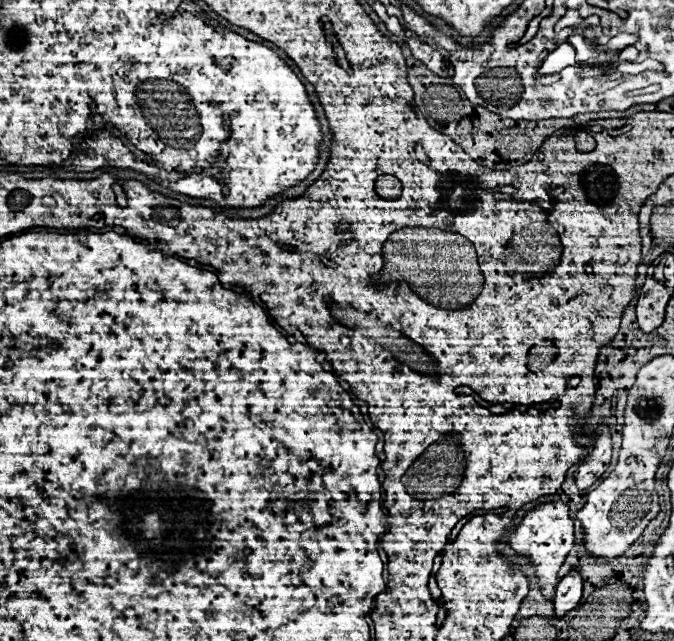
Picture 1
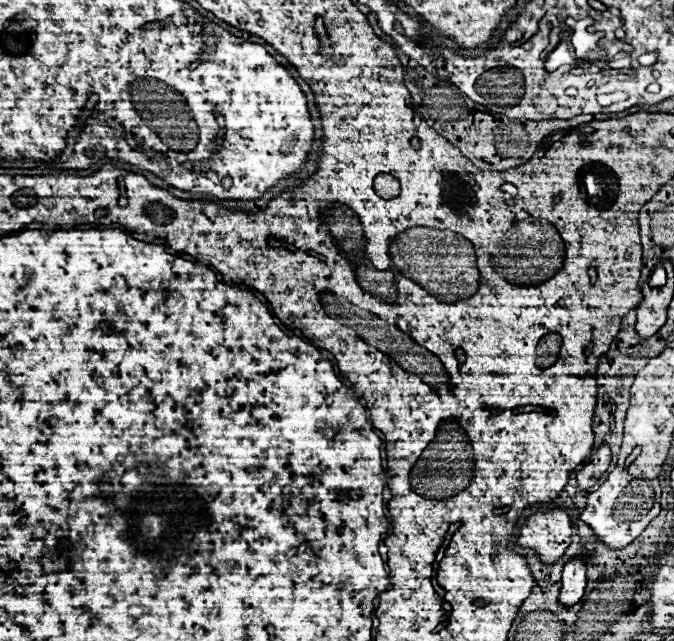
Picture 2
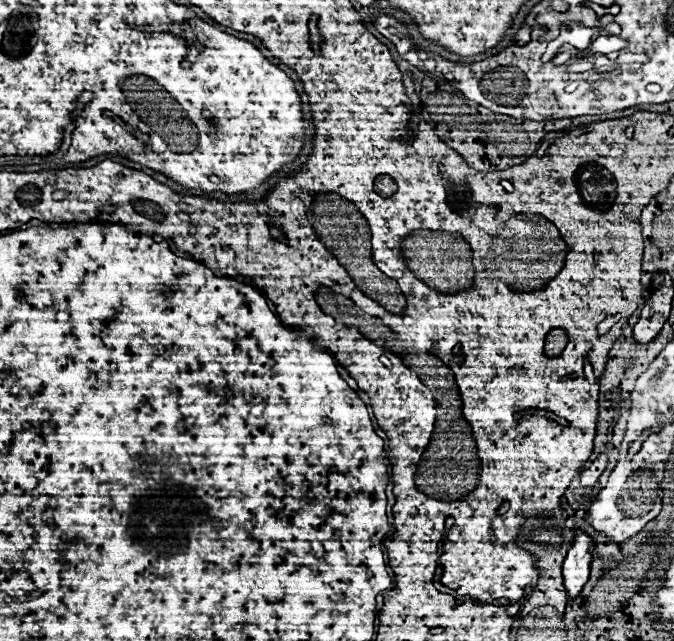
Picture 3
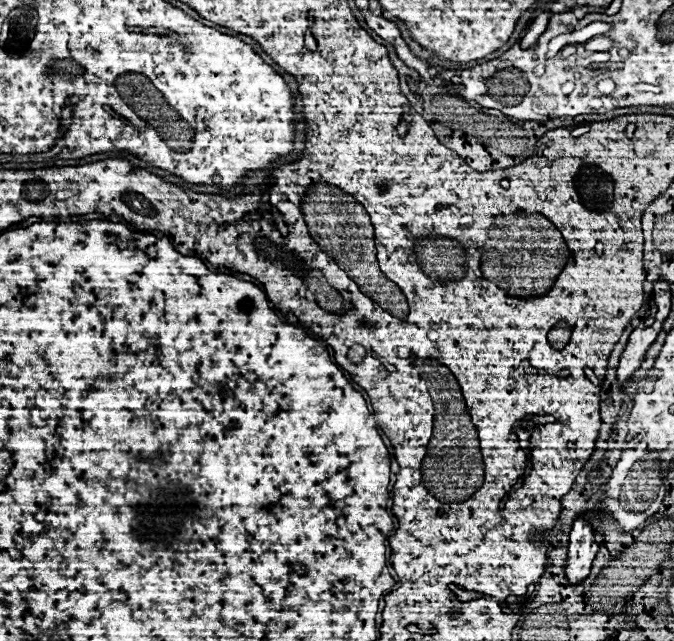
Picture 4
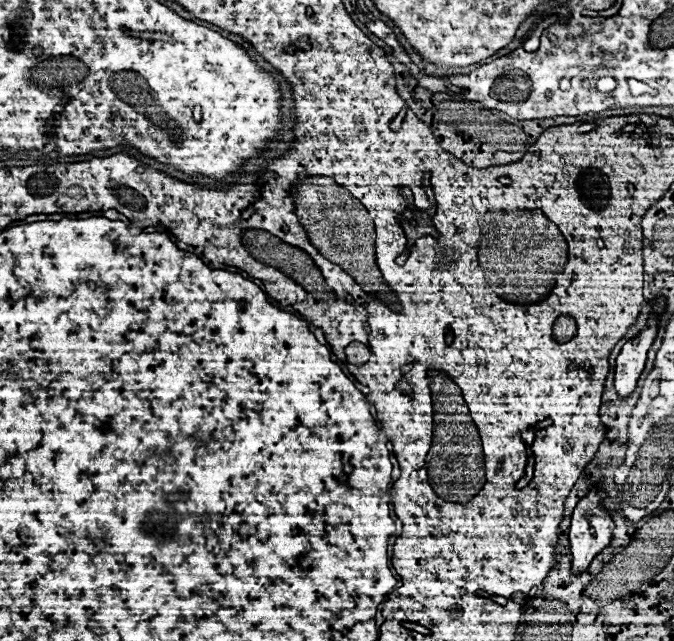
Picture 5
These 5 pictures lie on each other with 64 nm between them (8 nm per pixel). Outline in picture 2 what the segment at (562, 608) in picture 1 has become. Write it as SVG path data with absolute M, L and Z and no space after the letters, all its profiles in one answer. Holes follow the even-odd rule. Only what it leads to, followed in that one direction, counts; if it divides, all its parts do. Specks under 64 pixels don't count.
M584 554L568 560L562 570L562 590L560 590L560 602L564 606L574 606L580 602L586 586L586 562Z

